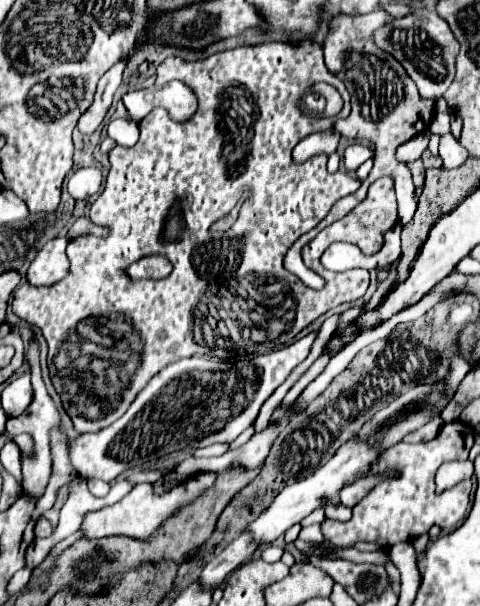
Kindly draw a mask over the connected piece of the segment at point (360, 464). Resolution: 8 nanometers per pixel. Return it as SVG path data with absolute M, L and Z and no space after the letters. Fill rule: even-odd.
M349 439L337 453L323 465L319 467L313 475L285 487L277 499L267 507L247 529L255 535L255 541L261 543L273 543L277 537L281 537L289 527L299 523L303 517L313 513L315 509L323 509L325 505L337 505L339 503L339 491L347 487L349 483L355 483L359 477L363 477L369 467L379 459L383 453L381 447L373 447L371 443L357 443L357 439Z

